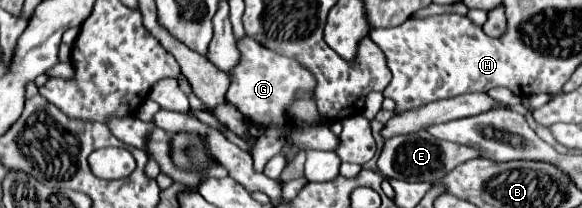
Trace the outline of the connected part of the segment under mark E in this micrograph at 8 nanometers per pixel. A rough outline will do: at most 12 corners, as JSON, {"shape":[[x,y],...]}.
{"shape":[[428,131],[386,139],[386,179],[434,183],[478,149]]}

